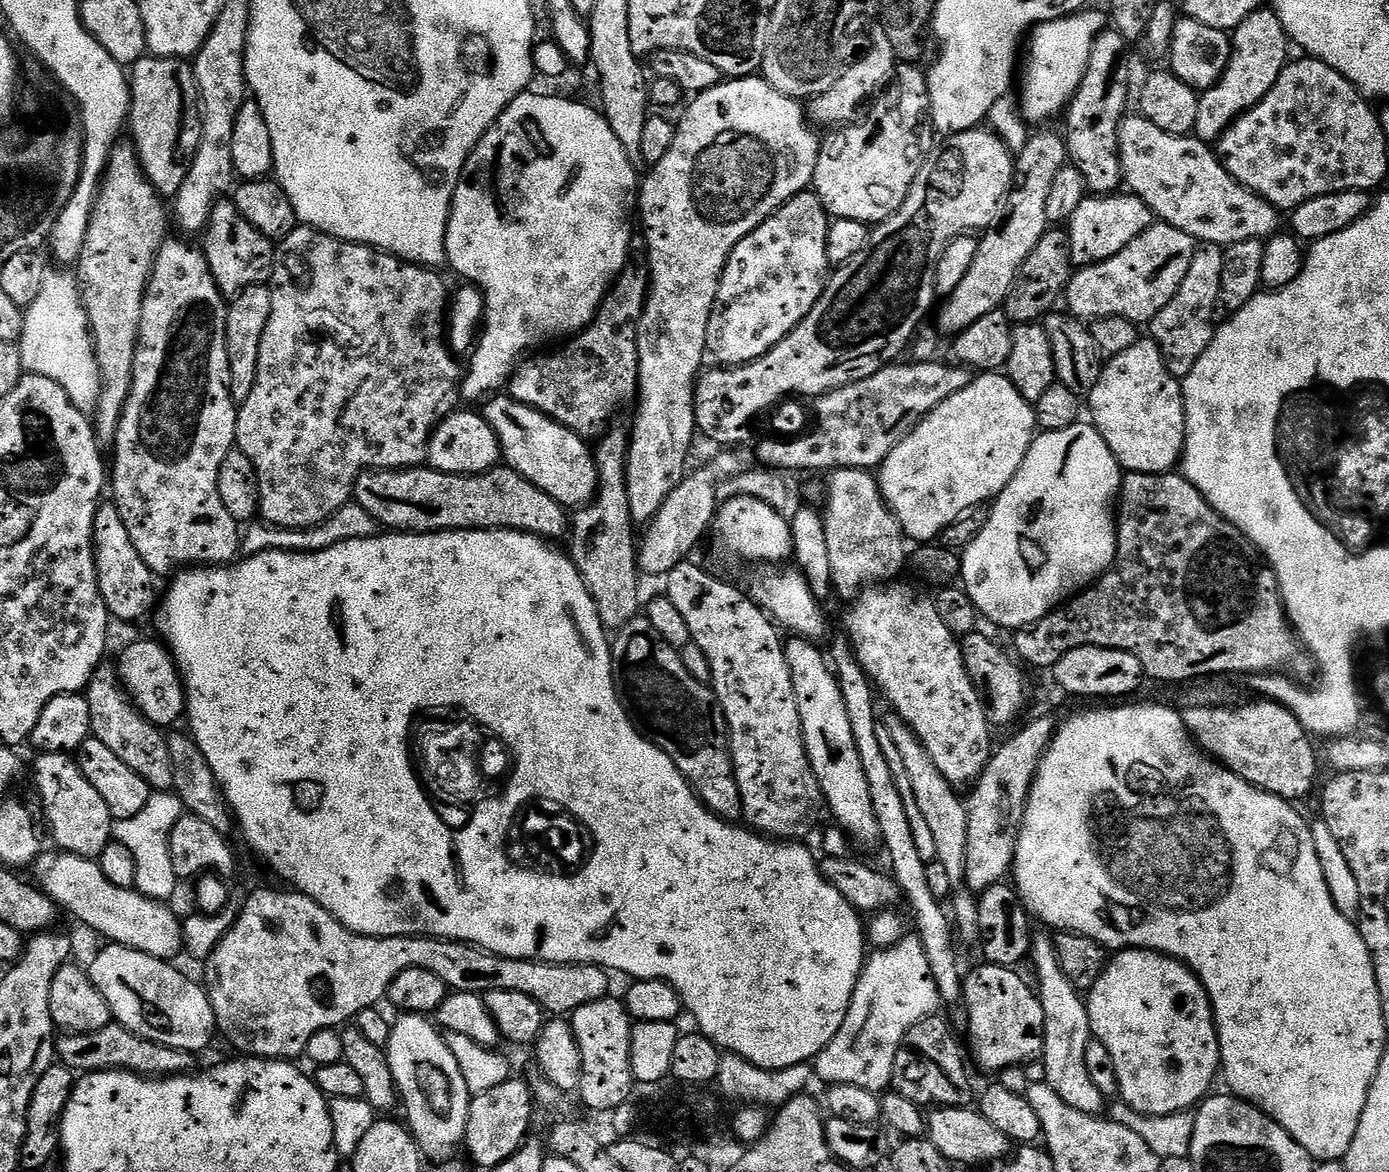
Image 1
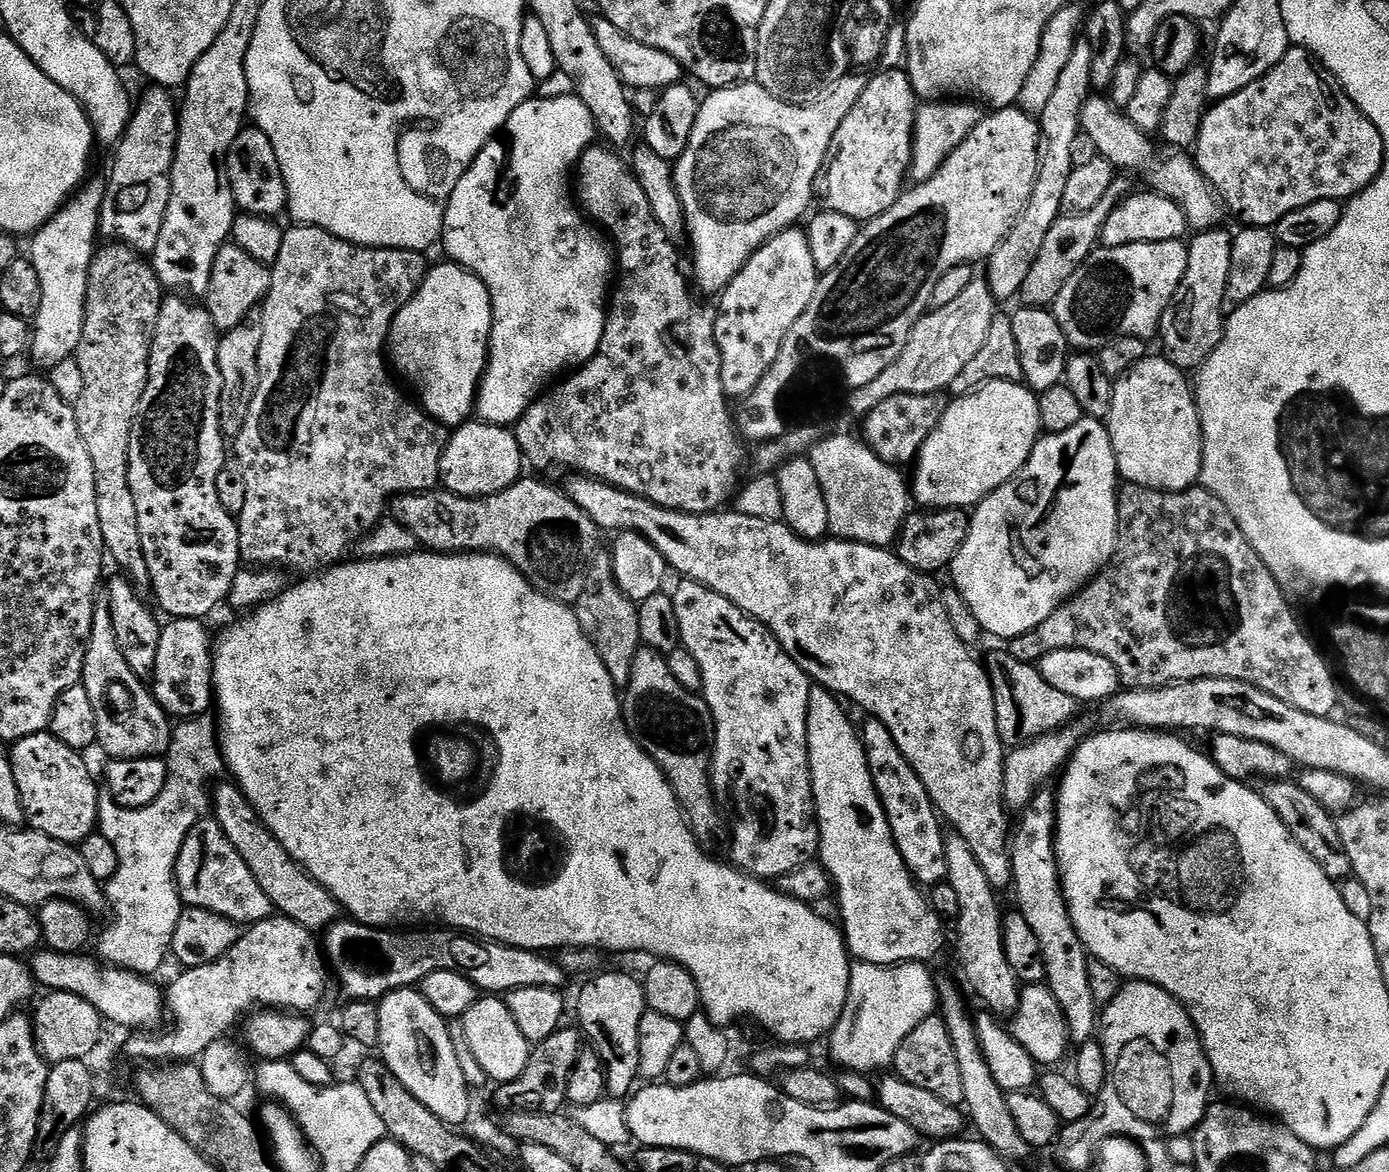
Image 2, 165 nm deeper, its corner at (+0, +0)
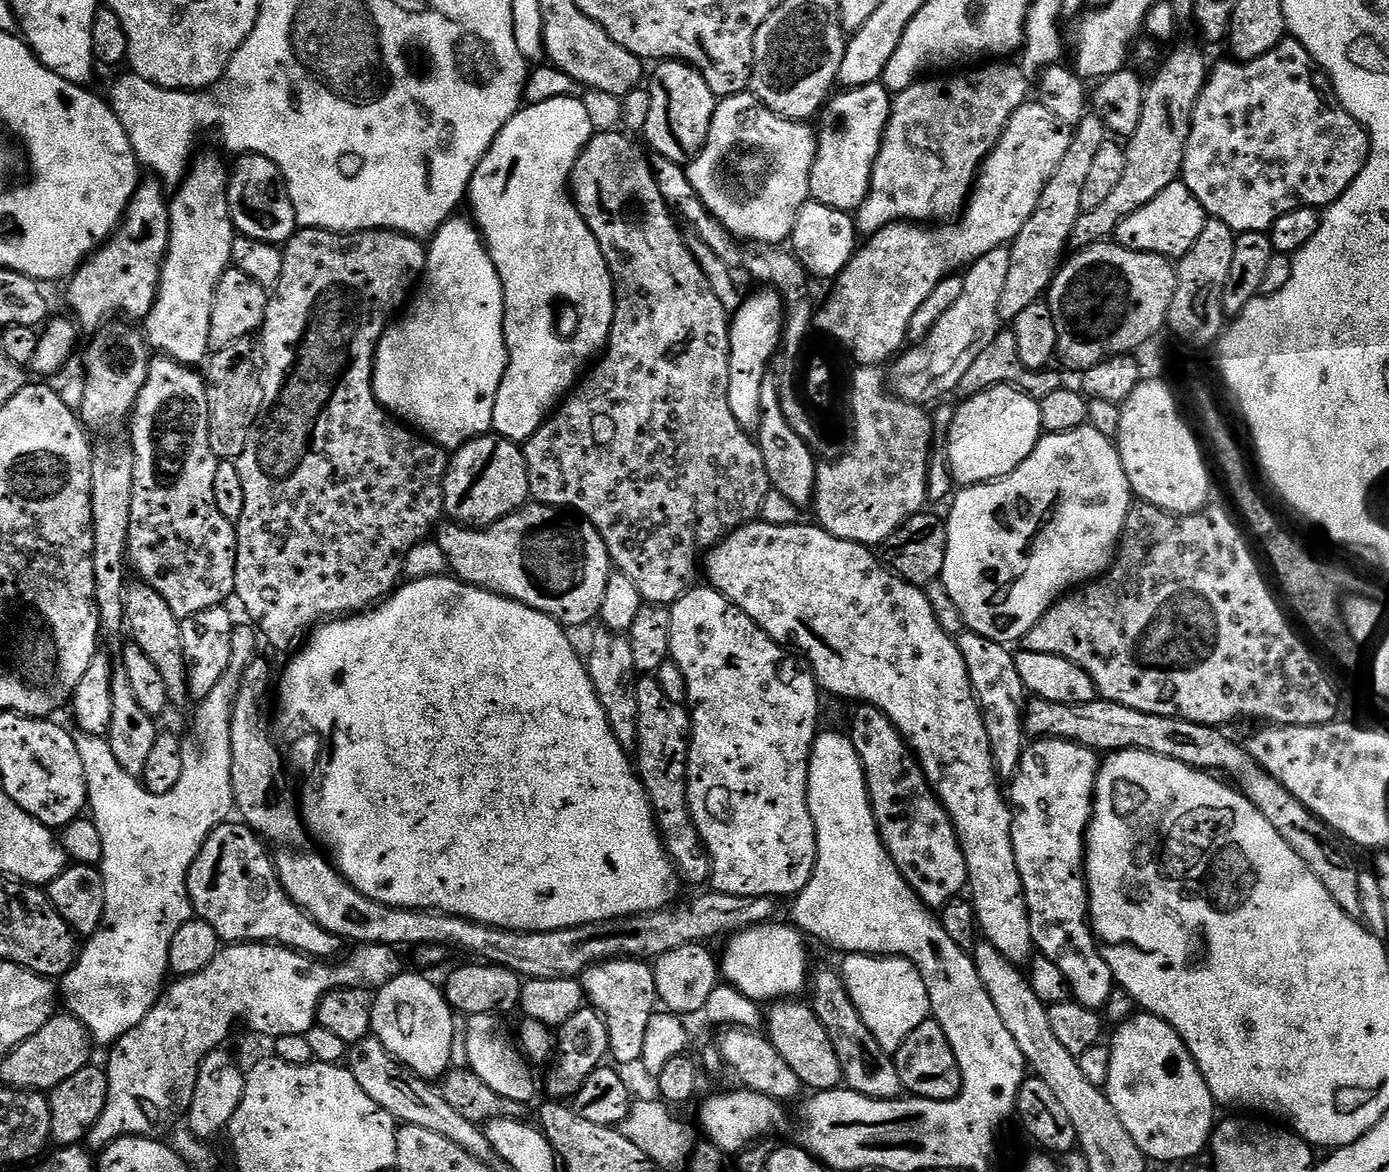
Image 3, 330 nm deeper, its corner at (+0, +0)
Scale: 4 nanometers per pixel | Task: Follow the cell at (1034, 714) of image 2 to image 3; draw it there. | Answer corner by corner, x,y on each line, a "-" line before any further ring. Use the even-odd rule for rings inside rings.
1035,698
1029,699
1024,710
1024,731
1029,737
1038,740
1078,742
1082,746
1093,748
1097,754
1137,748
1143,752
1158,754
1162,758
1174,758
1186,766
1200,769
1201,772
1223,774
1225,777
1233,776
1233,778
1228,778
1234,781
1235,787
1243,792
1244,797
1260,811
1262,818
1266,818
1266,822
1270,822
1270,826
1274,826
1274,830
1278,830
1278,834
1282,834
1282,838
1286,838
1286,846
1290,846
1290,850
1294,850
1294,854
1298,854
1298,858
1302,858
1302,862
1306,862
1306,866
1314,874
1314,878
1318,878
1318,882
1322,882
1322,886
1326,886
1330,898
1334,898
1334,902
1338,902
1338,906
1342,906
1342,910
1347,916
1362,921
1362,901
1358,895
1358,878
1361,869
1356,868
1355,862
1348,857
1347,850
1349,851
1349,849
1342,843
1341,837
1337,836
1328,825
1322,823
1309,808
1302,806
1302,802
1298,802
1298,798
1294,798
1294,794
1290,794
1290,790
1286,790
1286,786
1282,786
1282,782
1278,782
1278,778
1274,778
1274,774
1270,774
1261,764
1254,762
1247,747
1243,743
1235,744
1224,733
1227,731
1211,724
1199,724
1182,718
1142,714
1142,710
1130,710
1130,706
1122,706
1118,702
1110,702
1103,698
1097,698
1085,704
1063,704

